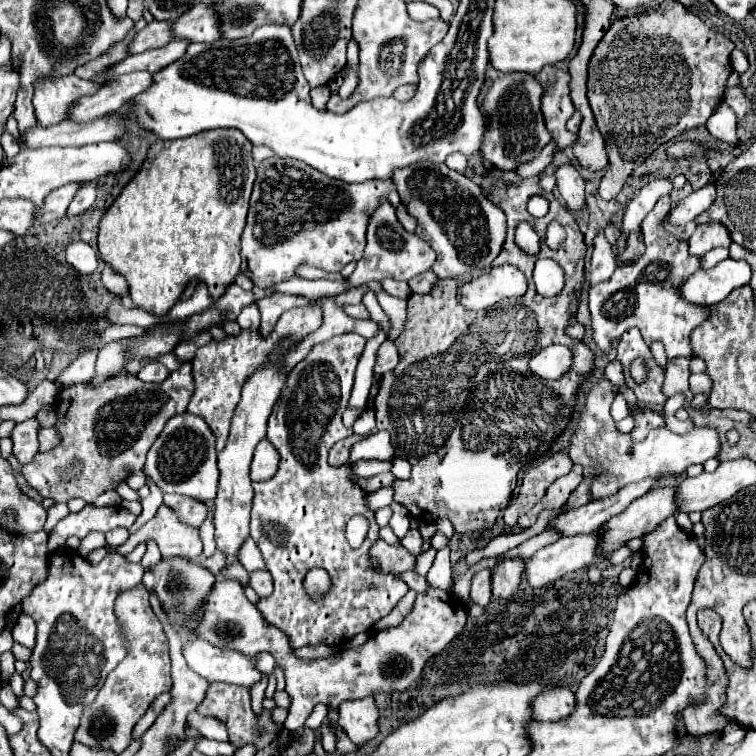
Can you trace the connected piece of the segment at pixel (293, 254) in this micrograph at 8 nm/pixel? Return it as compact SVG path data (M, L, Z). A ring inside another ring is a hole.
M271 156L257 164L257 180L251 194L251 206L247 214L247 226L241 238L243 274L249 276L255 286L267 288L277 282L289 280L301 264L321 268L325 272L341 272L349 262L359 262L365 250L365 230L379 196L387 196L393 190L391 180L371 180L361 184L347 184L327 178L319 170L295 162L291 158Z

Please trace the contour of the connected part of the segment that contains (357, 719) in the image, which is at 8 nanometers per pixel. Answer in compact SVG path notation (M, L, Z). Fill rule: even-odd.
M373 696L361 700L347 700L339 706L339 722L337 726L347 732L351 742L363 746L379 734L379 710L375 706Z

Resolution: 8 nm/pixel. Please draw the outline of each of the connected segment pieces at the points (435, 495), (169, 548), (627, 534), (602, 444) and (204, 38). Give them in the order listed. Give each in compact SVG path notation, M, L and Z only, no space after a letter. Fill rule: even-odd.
M497 170L485 172L485 176L495 178L497 182L489 188L483 190L483 194L497 204L505 214L507 214L507 240L503 246L503 252L492 262L491 267L507 262L515 264L529 280L529 290L523 298L517 298L509 306L499 306L499 308L489 308L479 312L479 322L475 322L477 313L465 310L459 306L455 298L455 290L461 284L461 278L447 278L447 280L437 280L433 290L429 294L411 294L407 302L407 326L405 332L395 340L395 346L399 350L399 364L393 372L385 372L381 376L381 386L379 394L373 400L375 408L375 418L377 418L377 428L387 430L391 434L393 448L397 450L397 456L407 458L411 464L411 478L409 480L395 480L393 490L395 490L395 502L403 504L409 514L419 520L419 522L435 522L439 518L449 518L457 534L467 534L467 532L485 532L493 528L499 512L511 502L511 494L517 484L517 474L519 470L545 456L553 442L565 432L567 424L573 418L573 410L577 404L577 390L589 380L595 368L595 354L589 346L583 342L571 340L565 334L565 328L569 326L571 320L571 294L581 296L581 284L585 282L583 278L583 258L585 258L585 242L583 234L573 218L573 214L557 202L557 198L551 192L545 192L539 186L539 178L525 178L519 180L519 184L509 184L505 180L497 178ZM531 194L541 194L549 200L551 208L549 214L543 218L533 218L525 210L525 204ZM533 220L533 230L541 238L541 250L535 256L529 256L519 250L515 244L515 228L519 222L529 222ZM551 220L559 220L565 230L567 230L567 240L563 244L563 250L553 252L547 246L543 246L545 238L545 226ZM537 258L553 258L559 262L559 266L565 270L565 288L559 294L559 298L541 298L535 292L531 274ZM549 344L565 344L573 350L575 362L579 362L579 370L571 370L563 380L559 382L547 382L529 370L529 360L543 350ZM501 404L509 406L509 416L505 416L505 428L501 434ZM501 440L507 440L511 446L511 454L507 454L507 462L519 466L519 470L501 470Z
M165 504L159 506L155 518L147 522L147 528L141 528L149 538L155 538L159 544L161 556L187 556L197 560L203 552L201 532L191 530L191 526L183 526L179 522L179 514L175 510L167 510Z
M655 486L655 488L651 488L645 496L637 498L635 502L631 502L627 506L627 510L623 510L619 516L613 516L611 520L607 520L603 524L605 540L601 542L601 546L597 550L599 558L605 552L621 548L627 540L633 540L633 538L639 538L639 536L643 536L647 532L653 532L669 516L675 516L675 486Z
M609 380L593 386L587 396L587 406L581 414L579 428L571 440L569 456L573 464L583 466L585 480L569 498L569 508L579 508L591 500L615 494L625 484L643 480L647 476L679 476L691 464L703 464L709 458L717 458L721 450L719 434L715 428L691 428L687 434L675 434L669 428L655 428L643 442L633 442L629 434L621 434L615 428L615 420L609 414L615 396L615 386Z
M203 2L193 6L187 14L179 16L171 22L177 38L187 38L191 42L217 42L221 40L219 30L219 14L215 14L215 6Z

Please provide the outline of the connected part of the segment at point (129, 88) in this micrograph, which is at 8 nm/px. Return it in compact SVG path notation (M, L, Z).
M131 72L125 76L117 76L115 80L101 86L97 94L79 98L77 104L71 108L71 120L89 122L89 120L105 116L109 112L117 112L135 94L141 94L143 90L147 90L147 86L151 82L153 82L151 72Z

